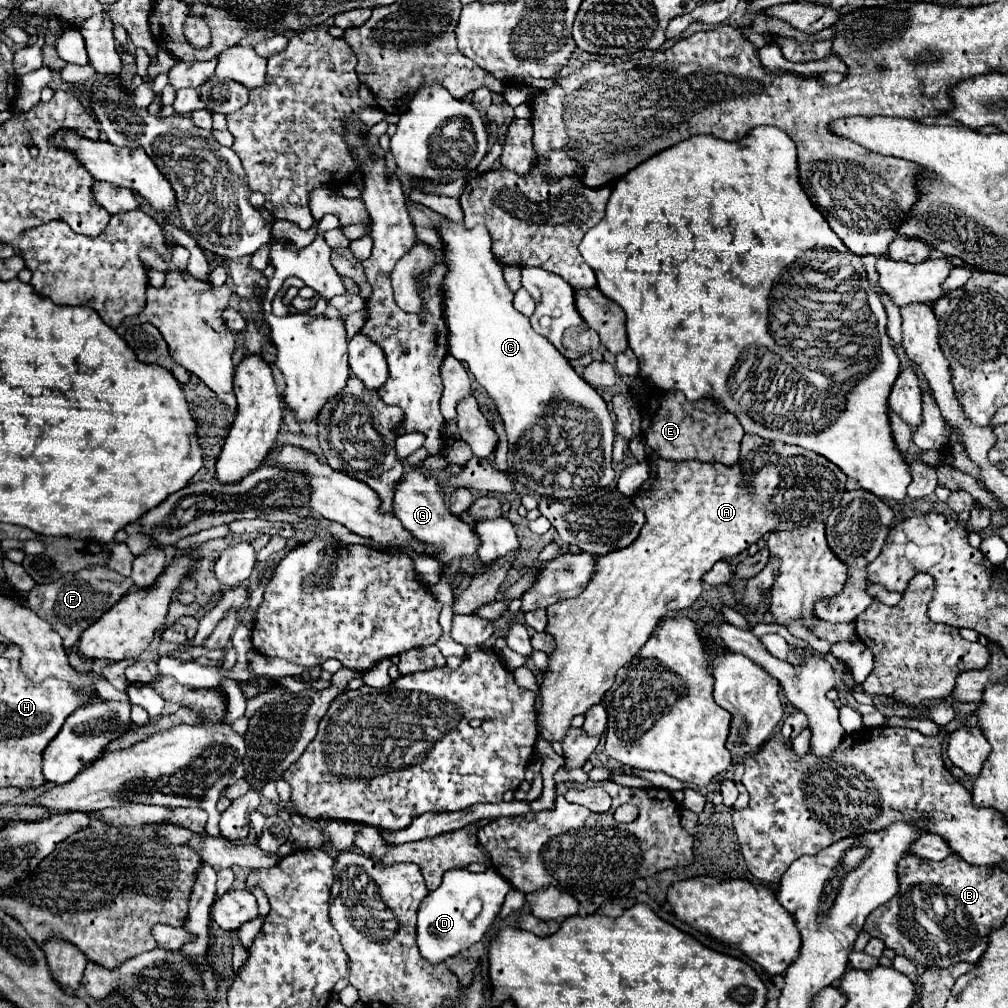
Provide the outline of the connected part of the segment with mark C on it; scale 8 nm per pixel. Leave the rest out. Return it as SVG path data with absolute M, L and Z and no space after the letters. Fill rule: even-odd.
M448 221L440 225L440 233L446 243L444 261L450 267L448 281L444 281L448 289L444 317L448 319L450 353L468 365L468 371L488 391L504 421L510 477L526 489L552 499L578 499L608 487L614 481L612 443L616 431L606 401L570 367L568 359L562 357L544 335L532 329L530 319L512 307L514 293L502 277L502 265L492 257L488 231L484 231L482 225L466 229L462 223Z

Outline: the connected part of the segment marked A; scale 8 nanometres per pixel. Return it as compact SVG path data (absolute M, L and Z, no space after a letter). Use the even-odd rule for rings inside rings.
M744 435L740 461L730 467L700 461L666 461L652 451L648 451L646 463L650 465L650 477L632 499L636 509L646 515L646 523L636 541L624 549L596 557L594 575L584 593L574 599L562 599L546 609L546 631L554 635L556 651L550 655L550 665L544 671L544 683L540 687L542 709L538 713L538 733L548 741L562 741L572 717L584 715L592 705L602 701L614 683L616 671L640 651L660 619L670 611L690 607L698 599L702 593L702 577L716 561L742 553L776 529L798 529L812 521L824 523L828 513L840 503L846 485L846 475L826 457L756 435Z

